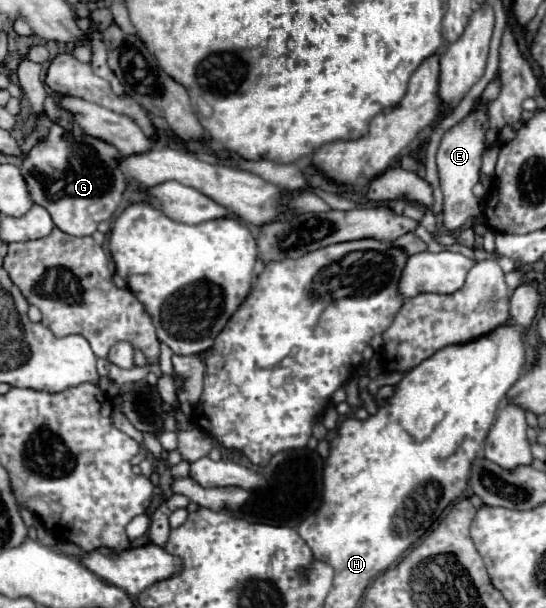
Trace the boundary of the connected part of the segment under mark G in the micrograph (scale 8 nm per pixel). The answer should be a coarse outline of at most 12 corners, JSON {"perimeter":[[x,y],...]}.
{"perimeter":[[53,124],[21,172],[57,228],[91,236],[129,178],[101,138]]}

